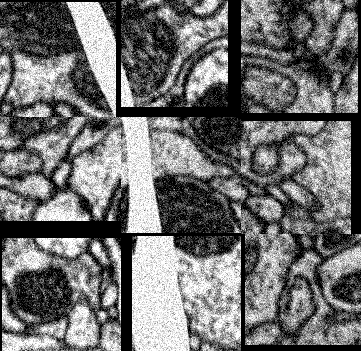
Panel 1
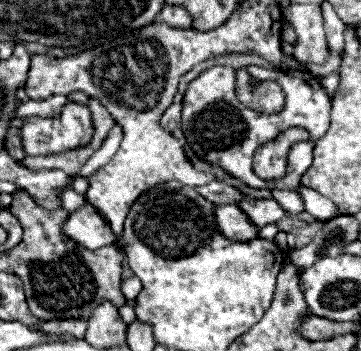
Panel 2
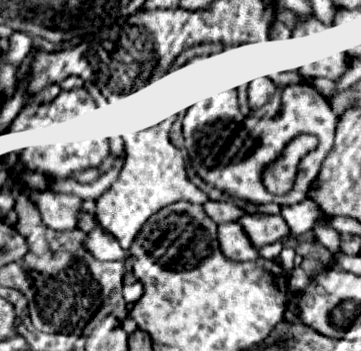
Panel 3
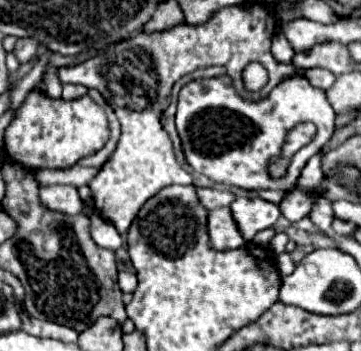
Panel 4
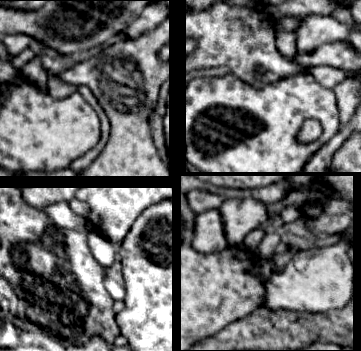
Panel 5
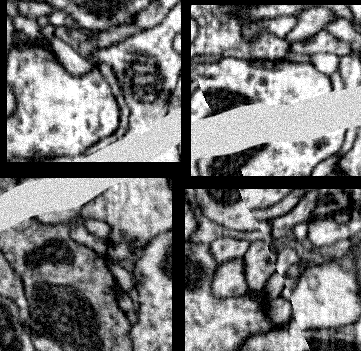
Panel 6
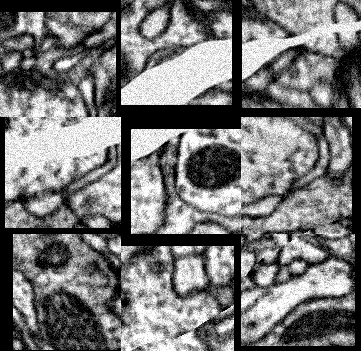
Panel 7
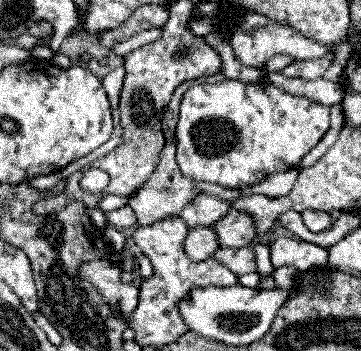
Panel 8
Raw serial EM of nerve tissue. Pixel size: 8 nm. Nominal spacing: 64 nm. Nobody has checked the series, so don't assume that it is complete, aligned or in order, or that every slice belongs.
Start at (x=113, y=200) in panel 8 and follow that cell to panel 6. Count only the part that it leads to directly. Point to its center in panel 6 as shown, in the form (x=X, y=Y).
(x=97, y=228)

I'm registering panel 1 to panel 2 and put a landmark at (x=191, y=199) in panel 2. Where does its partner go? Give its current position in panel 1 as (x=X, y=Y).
(x=204, y=195)

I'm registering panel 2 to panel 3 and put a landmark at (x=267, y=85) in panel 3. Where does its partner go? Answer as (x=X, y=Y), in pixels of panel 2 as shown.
(x=262, y=72)

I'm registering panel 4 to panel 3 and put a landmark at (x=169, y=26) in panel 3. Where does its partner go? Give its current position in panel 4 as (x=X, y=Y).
(x=176, y=45)

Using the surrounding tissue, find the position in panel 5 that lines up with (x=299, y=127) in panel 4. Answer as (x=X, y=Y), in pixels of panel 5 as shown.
(x=304, y=123)

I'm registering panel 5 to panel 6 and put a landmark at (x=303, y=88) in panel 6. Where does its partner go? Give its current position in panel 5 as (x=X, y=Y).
(x=310, y=107)

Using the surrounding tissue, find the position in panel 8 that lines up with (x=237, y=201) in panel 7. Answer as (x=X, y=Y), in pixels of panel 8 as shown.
(x=238, y=171)

